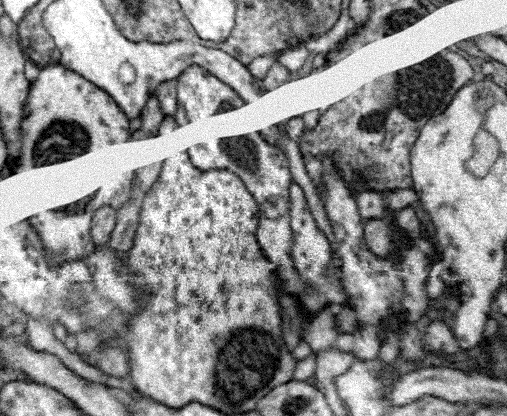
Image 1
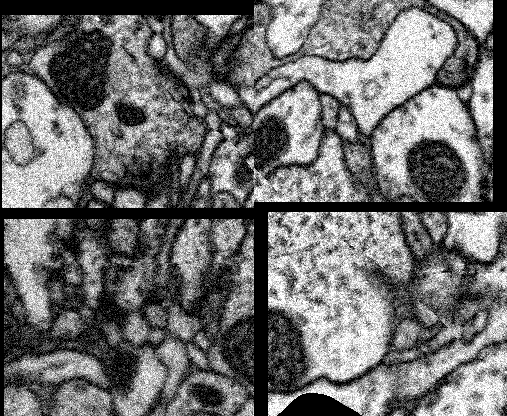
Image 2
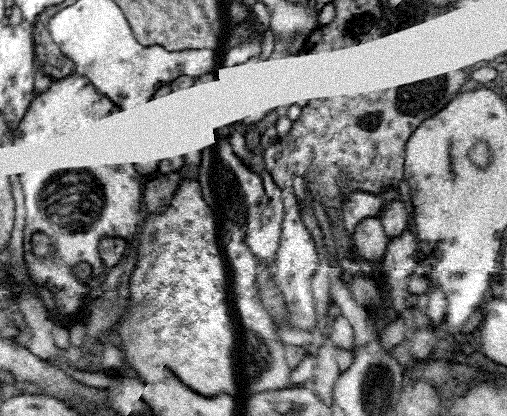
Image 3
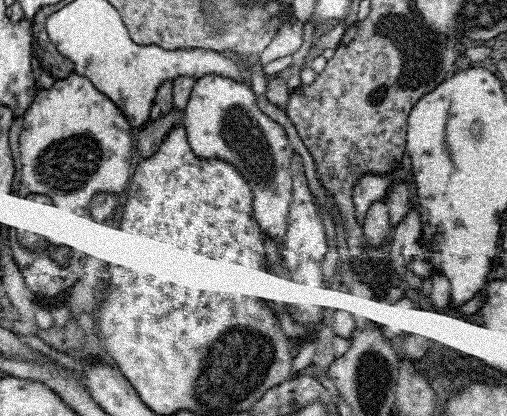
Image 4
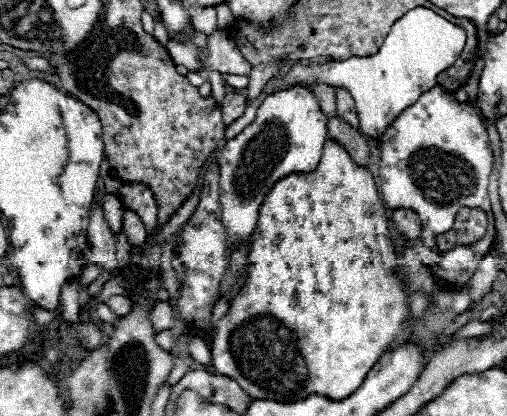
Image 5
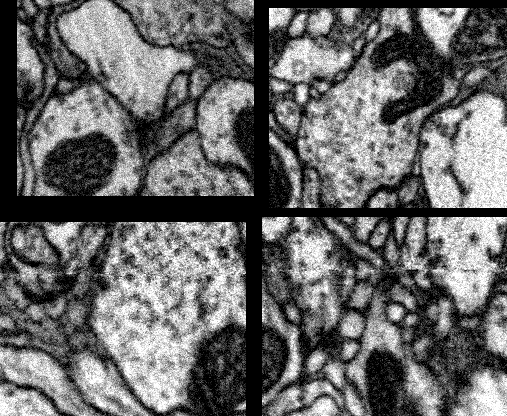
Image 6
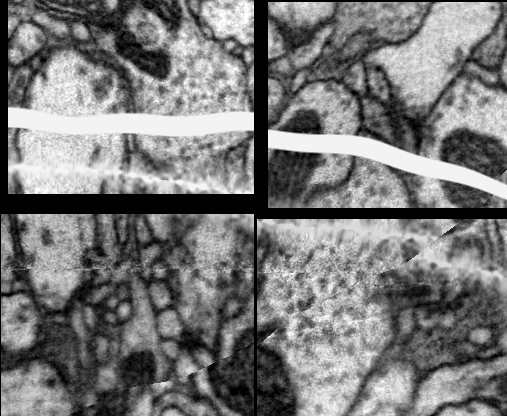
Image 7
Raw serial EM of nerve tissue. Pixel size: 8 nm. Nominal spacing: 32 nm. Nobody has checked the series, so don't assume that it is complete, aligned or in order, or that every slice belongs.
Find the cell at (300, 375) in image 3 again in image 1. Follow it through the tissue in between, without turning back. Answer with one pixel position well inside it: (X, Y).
(304, 369)

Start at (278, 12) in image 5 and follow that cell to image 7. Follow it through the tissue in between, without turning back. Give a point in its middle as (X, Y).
(300, 7)

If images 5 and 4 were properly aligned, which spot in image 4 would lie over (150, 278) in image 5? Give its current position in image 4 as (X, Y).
(358, 272)

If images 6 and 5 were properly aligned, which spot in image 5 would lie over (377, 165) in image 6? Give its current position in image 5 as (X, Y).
(144, 157)

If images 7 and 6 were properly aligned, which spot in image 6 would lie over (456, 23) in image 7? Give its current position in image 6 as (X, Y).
(102, 36)

